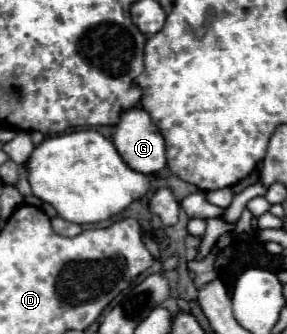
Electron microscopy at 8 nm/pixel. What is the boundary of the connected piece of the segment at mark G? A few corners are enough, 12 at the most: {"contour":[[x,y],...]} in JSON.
{"contour":[[144,109],[122,111],[114,145],[144,175],[166,167],[164,137]]}

